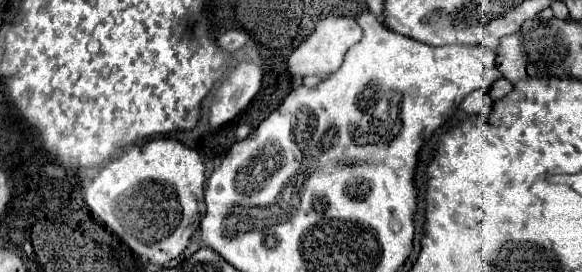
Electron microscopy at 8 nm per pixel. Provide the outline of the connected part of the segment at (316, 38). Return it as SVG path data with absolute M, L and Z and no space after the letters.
M326 17L316 25L312 35L298 49L294 49L294 53L288 57L288 69L296 77L330 75L330 73L338 71L346 51L352 45L356 45L360 39L362 39L362 29L354 19L350 19L350 17Z

